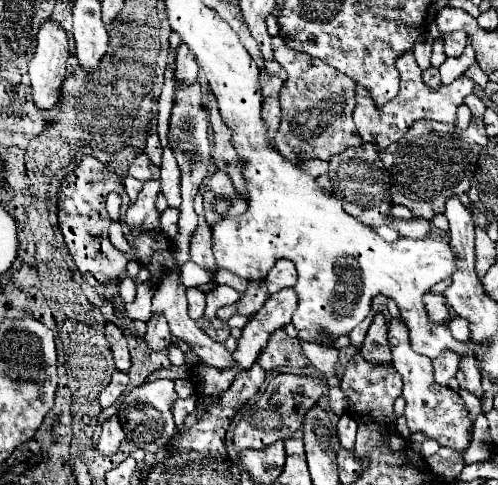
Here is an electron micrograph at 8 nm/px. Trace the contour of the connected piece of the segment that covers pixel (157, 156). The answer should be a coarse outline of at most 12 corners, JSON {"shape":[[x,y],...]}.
{"shape":[[158,134],[148,136],[144,152],[156,166],[162,160]]}

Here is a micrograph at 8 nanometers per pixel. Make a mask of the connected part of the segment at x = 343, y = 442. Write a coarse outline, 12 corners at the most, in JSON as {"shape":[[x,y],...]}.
{"shape":[[348,414],[338,420],[338,440],[354,448],[356,422]]}

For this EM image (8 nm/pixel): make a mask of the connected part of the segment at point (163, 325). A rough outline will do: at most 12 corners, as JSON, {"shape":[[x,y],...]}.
{"shape":[[162,314],[150,318],[146,340],[150,350],[164,350],[172,342]]}

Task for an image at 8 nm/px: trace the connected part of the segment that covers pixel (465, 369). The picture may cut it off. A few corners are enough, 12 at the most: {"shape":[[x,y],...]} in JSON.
{"shape":[[462,358],[460,388],[482,398],[476,358]]}

